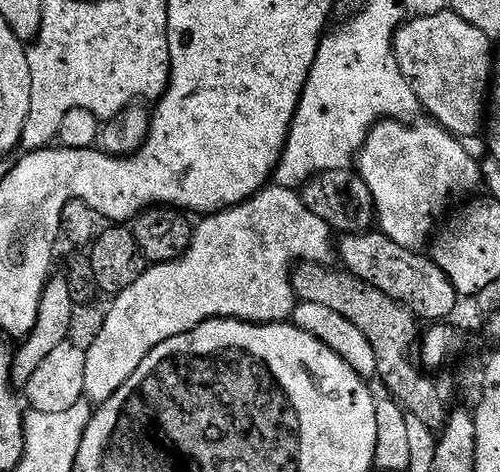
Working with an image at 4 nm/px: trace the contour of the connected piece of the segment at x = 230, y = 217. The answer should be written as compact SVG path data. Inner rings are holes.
M265 186L261 192L251 196L246 202L236 204L233 208L225 208L223 212L205 215L201 220L204 221L195 225L190 246L177 260L145 267L142 278L138 278L138 282L134 282L134 286L130 286L130 290L115 293L113 300L116 301L113 302L112 309L109 310L108 317L105 318L104 325L100 328L100 333L93 338L92 345L87 345L84 354L86 358L84 395L92 401L93 405L105 404L122 386L122 382L126 382L126 378L130 378L130 374L134 374L134 370L138 370L138 366L142 366L146 354L150 354L155 348L162 346L162 342L166 342L178 334L186 334L190 330L194 330L202 322L207 320L245 320L251 324L278 324L287 321L298 303L296 294L292 289L292 269L301 262L331 265L334 260L334 233L332 229L328 227L326 222L322 222L322 218L318 218L318 214L314 214L314 210L310 210L304 204L303 195L291 188Z

